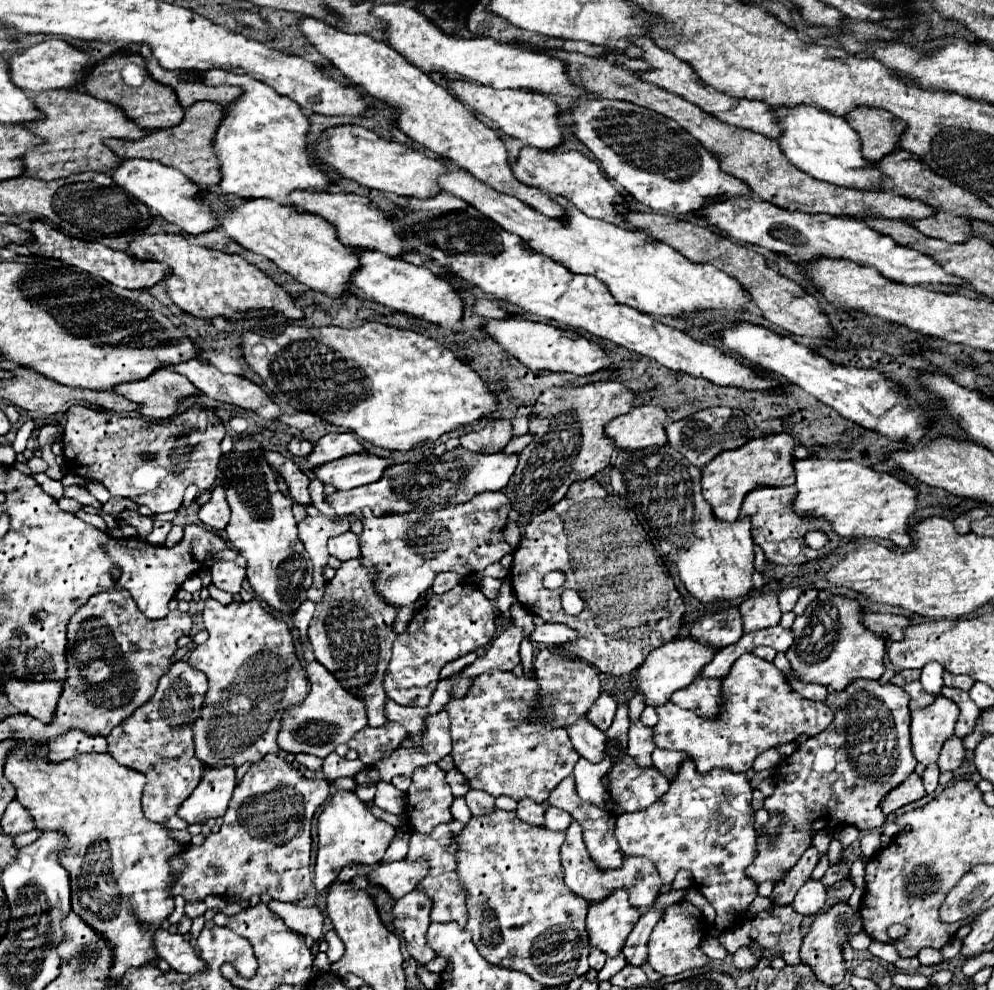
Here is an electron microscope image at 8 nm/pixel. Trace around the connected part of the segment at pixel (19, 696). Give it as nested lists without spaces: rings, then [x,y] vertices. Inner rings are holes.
[[[5,677],[1,683],[7,699],[21,711],[27,713],[41,723],[49,723],[63,683],[59,681],[27,681],[17,677]]]

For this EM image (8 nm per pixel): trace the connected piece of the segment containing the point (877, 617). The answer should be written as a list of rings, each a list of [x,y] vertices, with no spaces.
[[[867,613],[863,617],[863,623],[873,633],[883,635],[883,637],[891,637],[893,641],[899,641],[899,639],[903,639],[903,629],[907,629],[907,625],[911,625],[911,619],[903,617],[903,615]]]

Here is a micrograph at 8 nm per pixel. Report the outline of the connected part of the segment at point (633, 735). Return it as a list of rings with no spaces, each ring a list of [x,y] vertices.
[[[633,721],[629,725],[629,741],[627,741],[627,751],[631,757],[639,761],[641,767],[649,767],[651,763],[651,753],[655,749],[653,741],[653,727],[643,725],[641,721]]]

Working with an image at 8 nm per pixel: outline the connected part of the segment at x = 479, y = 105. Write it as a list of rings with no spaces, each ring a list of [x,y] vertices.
[[[449,81],[449,89],[451,93],[467,103],[475,113],[491,119],[495,123],[495,127],[499,127],[505,135],[521,139],[523,143],[527,143],[529,147],[557,147],[563,139],[563,129],[561,123],[557,123],[557,105],[543,97],[541,93],[533,93],[533,91],[523,91],[523,89],[493,89],[487,85],[479,85],[479,83],[471,83],[471,81]]]

